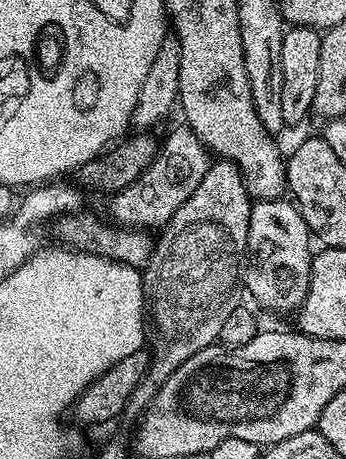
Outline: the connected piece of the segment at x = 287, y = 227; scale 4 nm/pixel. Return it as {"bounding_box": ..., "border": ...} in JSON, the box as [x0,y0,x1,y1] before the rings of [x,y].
{"bounding_box":[244,199,311,314],"border":[[[286,199],[254,201],[251,204],[244,289],[254,296],[255,306],[263,305],[274,313],[293,314],[302,305],[310,286],[310,241],[311,231],[304,223],[297,204]]]}

